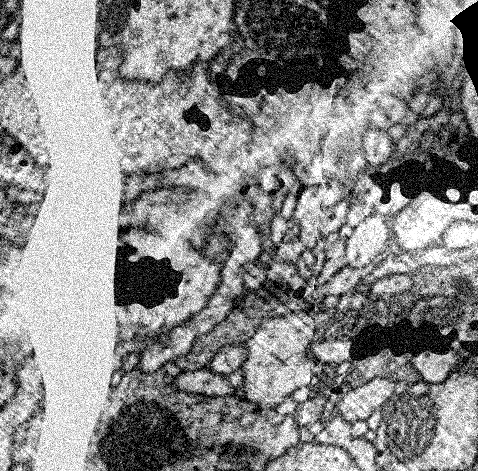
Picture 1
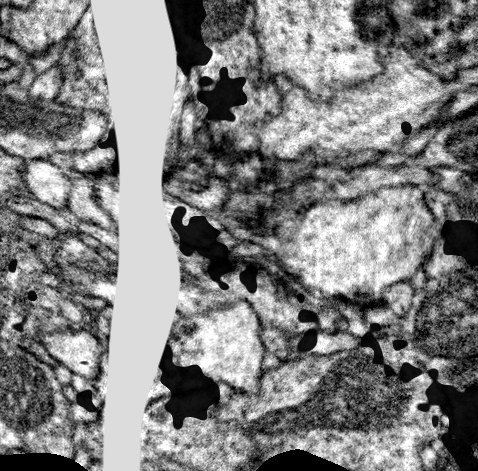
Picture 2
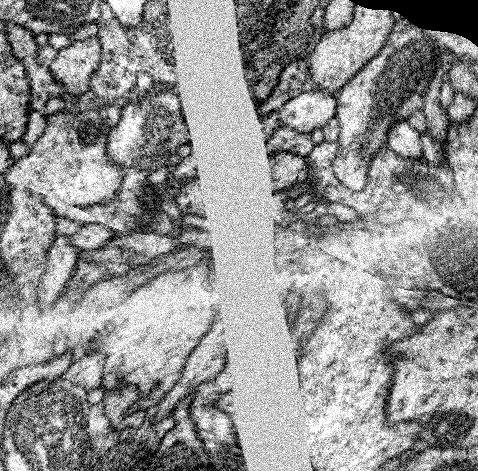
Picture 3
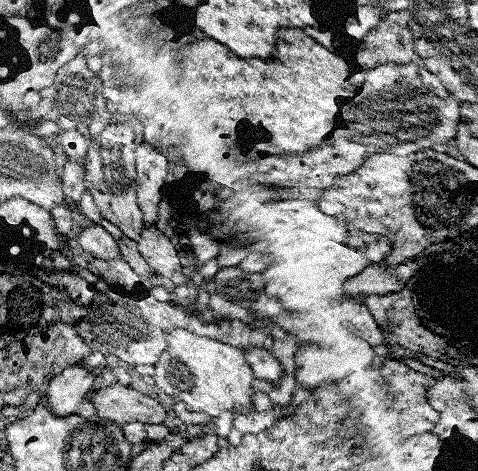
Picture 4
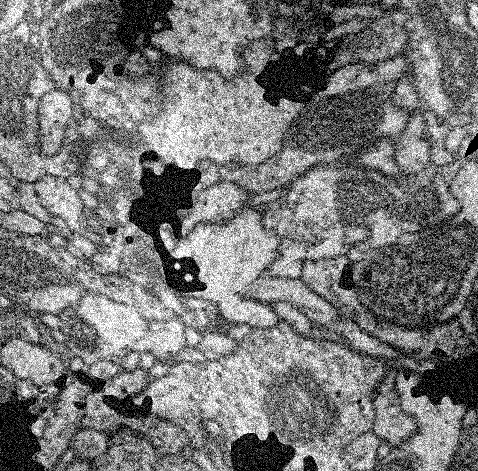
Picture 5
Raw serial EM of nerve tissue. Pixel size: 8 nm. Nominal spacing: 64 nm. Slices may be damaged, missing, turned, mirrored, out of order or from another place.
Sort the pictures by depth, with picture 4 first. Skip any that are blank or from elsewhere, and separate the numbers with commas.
4, 5, 1, 3, 2

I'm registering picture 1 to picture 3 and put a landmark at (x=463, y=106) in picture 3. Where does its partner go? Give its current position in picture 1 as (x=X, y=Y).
(x=421, y=84)

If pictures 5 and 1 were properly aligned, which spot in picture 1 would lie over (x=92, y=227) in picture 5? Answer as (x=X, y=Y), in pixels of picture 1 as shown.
(x=292, y=237)

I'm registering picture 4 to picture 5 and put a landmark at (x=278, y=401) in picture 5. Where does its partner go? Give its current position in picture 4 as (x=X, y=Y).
(x=349, y=440)

